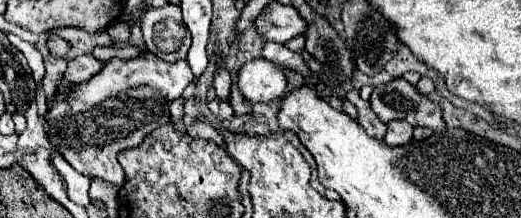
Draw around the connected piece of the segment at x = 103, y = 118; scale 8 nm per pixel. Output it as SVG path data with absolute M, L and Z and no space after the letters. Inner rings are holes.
M142 50L140 56L130 60L110 58L106 66L88 82L78 84L68 94L56 94L52 100L52 108L48 112L50 122L50 142L58 146L62 156L68 160L68 164L78 170L80 174L88 178L102 178L110 184L114 184L118 190L124 186L124 170L118 162L118 152L126 148L138 146L144 136L148 136L158 126L164 126L170 122L170 104L182 96L184 88L194 80L194 74L190 72L186 62L164 62L150 50Z

